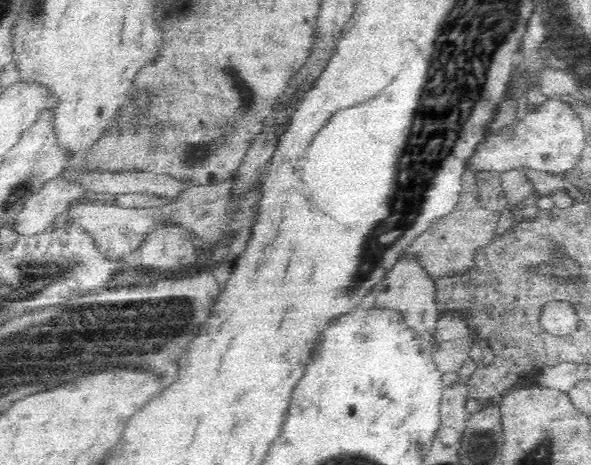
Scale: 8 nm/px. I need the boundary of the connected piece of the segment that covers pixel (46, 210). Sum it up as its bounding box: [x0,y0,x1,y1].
[16,176,84,234]

